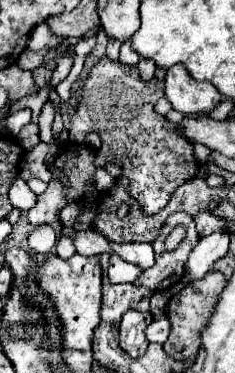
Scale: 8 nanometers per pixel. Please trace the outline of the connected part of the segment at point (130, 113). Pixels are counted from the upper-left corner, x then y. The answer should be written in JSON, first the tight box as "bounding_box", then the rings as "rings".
{"bounding_box":[69,56,199,214],"rings":[[[103,56],[89,72],[83,88],[81,88],[81,102],[77,112],[69,124],[69,136],[85,136],[85,130],[97,132],[101,136],[103,148],[97,152],[97,166],[103,166],[107,160],[117,160],[123,166],[123,176],[129,178],[129,194],[137,198],[146,214],[156,214],[164,208],[171,198],[173,190],[183,182],[191,180],[197,174],[199,162],[193,156],[193,144],[187,142],[179,132],[177,124],[169,122],[165,116],[155,112],[155,102],[165,96],[163,84],[157,78],[149,82],[141,80],[137,66],[127,66],[121,62],[113,62]]]}

